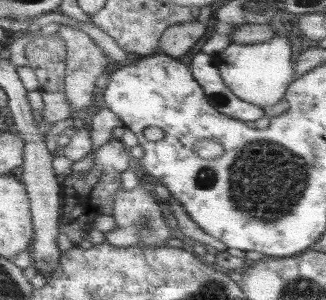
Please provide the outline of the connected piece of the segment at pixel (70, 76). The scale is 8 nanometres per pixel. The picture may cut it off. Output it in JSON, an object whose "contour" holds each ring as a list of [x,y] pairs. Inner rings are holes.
{"contour":[[[60,25],[56,33],[67,44],[66,94],[68,104],[71,105],[70,116],[74,118],[78,110],[92,107],[96,85],[103,83],[103,79],[107,76],[106,65],[108,65],[108,59],[102,48],[82,30],[69,25]]]}

